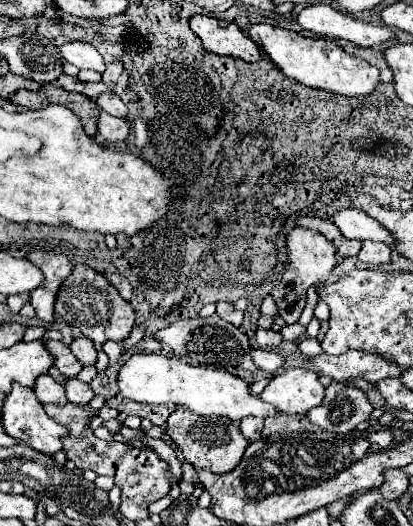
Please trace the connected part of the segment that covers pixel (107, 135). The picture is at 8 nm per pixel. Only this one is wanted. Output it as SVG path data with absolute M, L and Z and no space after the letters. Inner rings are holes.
M101 111L99 119L97 119L97 133L105 143L117 143L129 135L129 125L125 119L113 117L113 115Z

